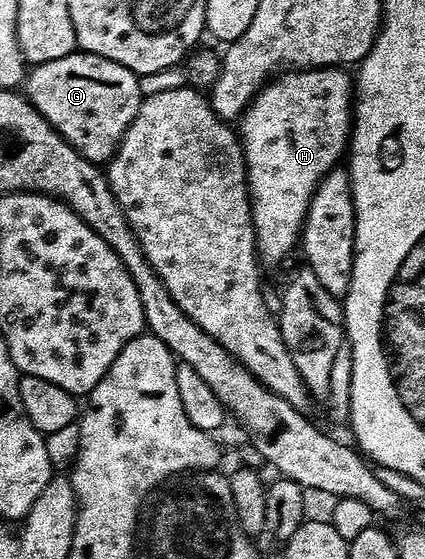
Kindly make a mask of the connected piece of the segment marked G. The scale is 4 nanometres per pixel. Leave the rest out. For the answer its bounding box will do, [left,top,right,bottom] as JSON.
[26,52,141,166]

